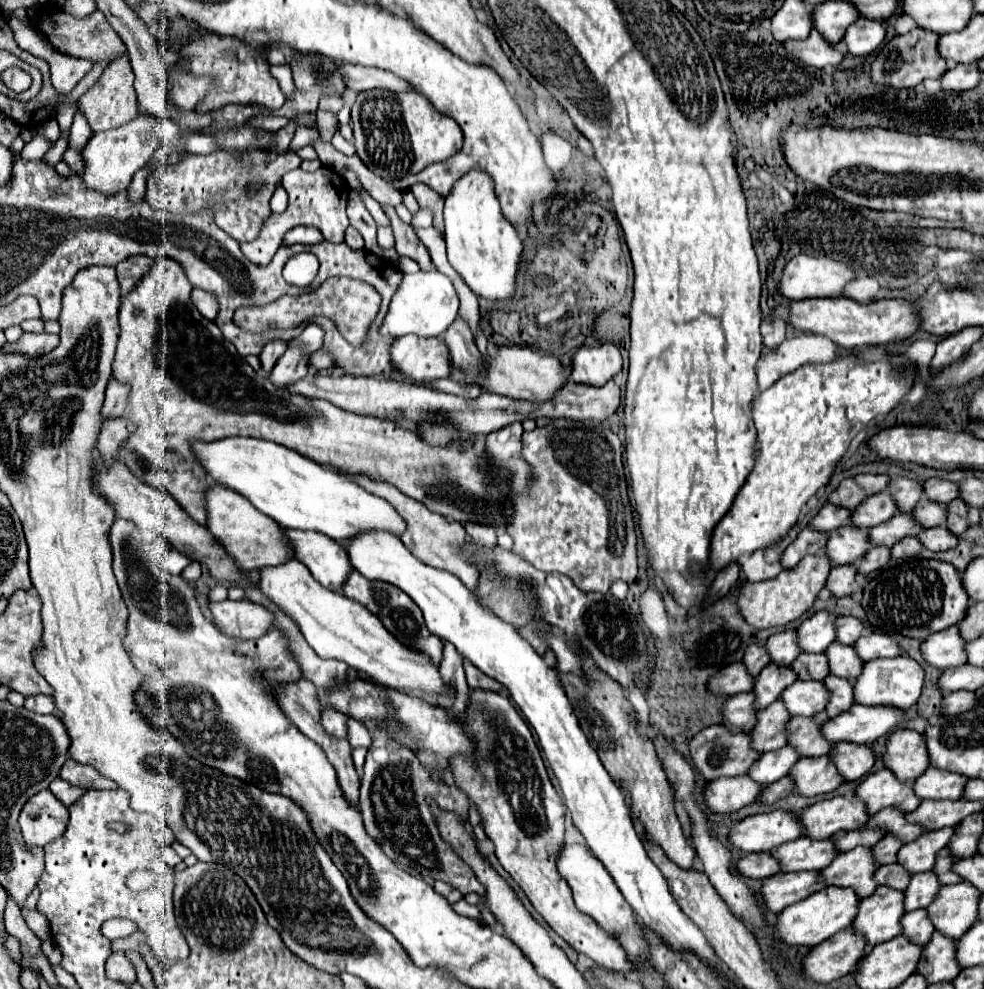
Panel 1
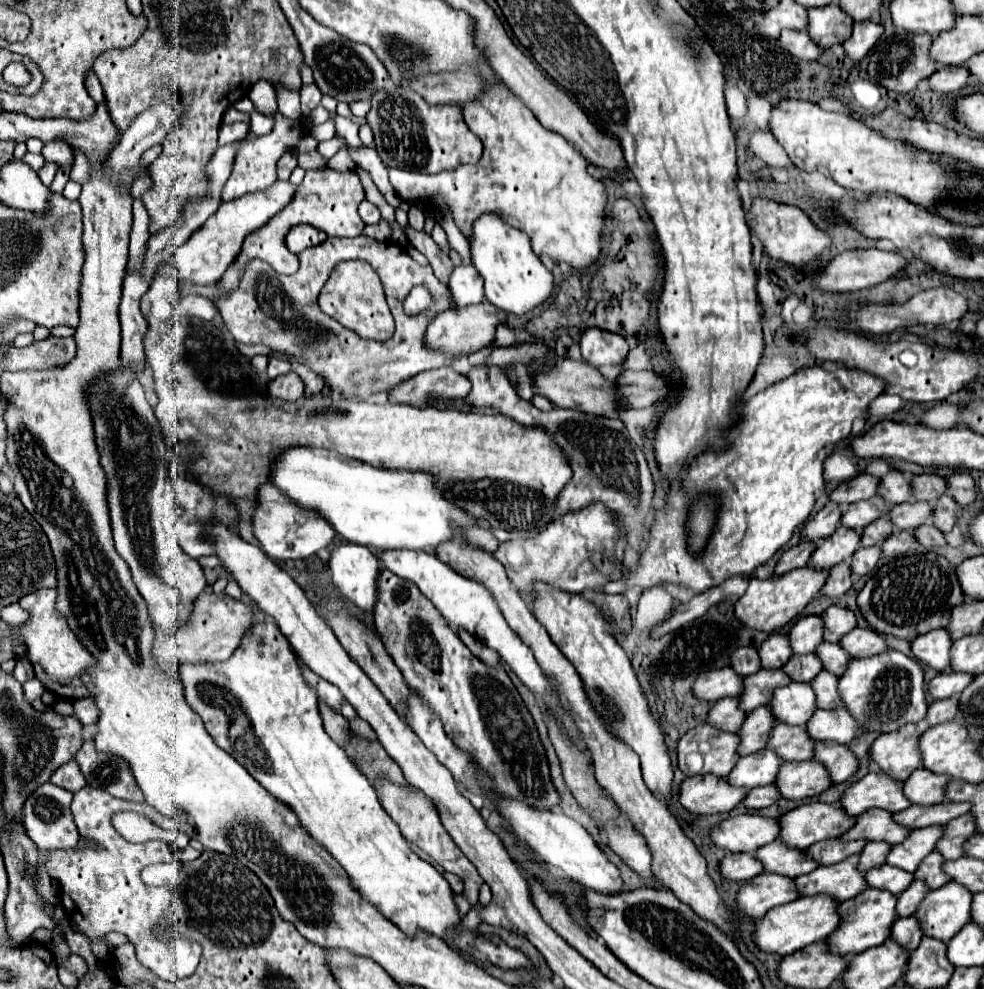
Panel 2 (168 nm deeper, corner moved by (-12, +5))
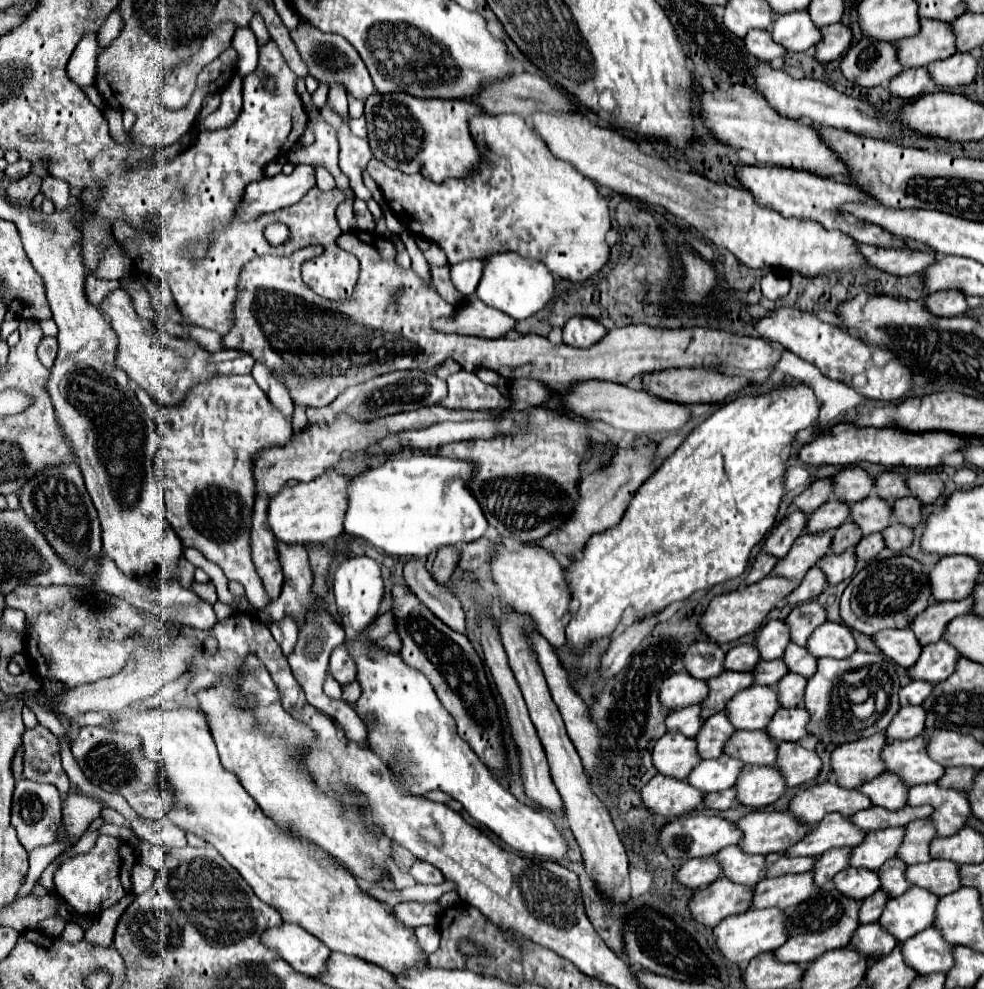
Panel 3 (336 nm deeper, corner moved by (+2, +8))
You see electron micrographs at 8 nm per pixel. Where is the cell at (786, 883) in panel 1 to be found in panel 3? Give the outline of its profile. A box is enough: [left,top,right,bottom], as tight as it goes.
[690,877,754,927]

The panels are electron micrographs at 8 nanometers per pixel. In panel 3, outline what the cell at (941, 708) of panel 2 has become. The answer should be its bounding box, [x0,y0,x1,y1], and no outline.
[886,705,926,741]

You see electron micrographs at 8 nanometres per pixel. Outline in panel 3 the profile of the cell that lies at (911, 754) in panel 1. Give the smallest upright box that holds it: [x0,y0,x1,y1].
[832,731,886,789]

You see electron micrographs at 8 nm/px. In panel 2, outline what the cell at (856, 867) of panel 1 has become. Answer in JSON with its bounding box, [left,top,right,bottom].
[794,854,868,902]

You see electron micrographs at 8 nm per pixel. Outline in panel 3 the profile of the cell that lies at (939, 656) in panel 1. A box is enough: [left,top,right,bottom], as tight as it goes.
[872,627,922,667]

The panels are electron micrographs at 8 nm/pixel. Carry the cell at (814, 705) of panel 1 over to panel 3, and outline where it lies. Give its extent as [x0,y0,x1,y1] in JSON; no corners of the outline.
[726,685,780,729]

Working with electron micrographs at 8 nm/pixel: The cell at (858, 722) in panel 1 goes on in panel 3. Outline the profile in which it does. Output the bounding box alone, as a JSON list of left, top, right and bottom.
[766,707,810,743]

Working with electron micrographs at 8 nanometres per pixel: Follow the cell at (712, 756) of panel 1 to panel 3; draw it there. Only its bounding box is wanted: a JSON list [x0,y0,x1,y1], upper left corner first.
[652,731,702,779]

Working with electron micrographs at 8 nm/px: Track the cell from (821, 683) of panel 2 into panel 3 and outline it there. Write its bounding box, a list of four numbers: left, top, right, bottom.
[778,673,808,707]

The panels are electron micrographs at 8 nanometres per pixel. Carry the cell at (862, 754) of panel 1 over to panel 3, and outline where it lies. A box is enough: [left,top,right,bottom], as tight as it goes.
[776,741,822,787]

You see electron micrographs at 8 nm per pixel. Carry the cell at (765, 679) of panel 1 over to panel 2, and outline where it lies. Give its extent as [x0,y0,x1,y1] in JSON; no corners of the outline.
[740,670,790,712]

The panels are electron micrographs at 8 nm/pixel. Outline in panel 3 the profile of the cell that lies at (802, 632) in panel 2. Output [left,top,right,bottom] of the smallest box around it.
[756,619,790,659]

